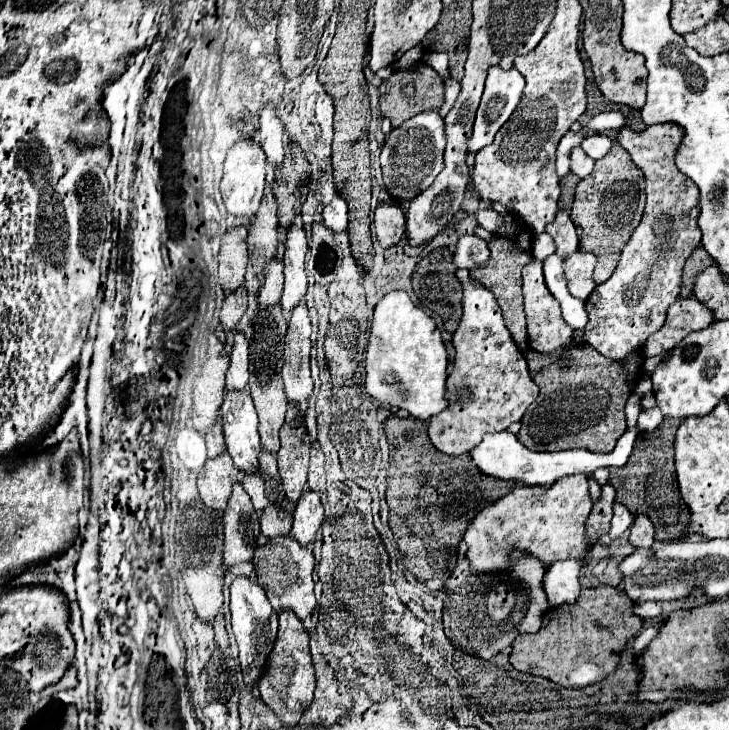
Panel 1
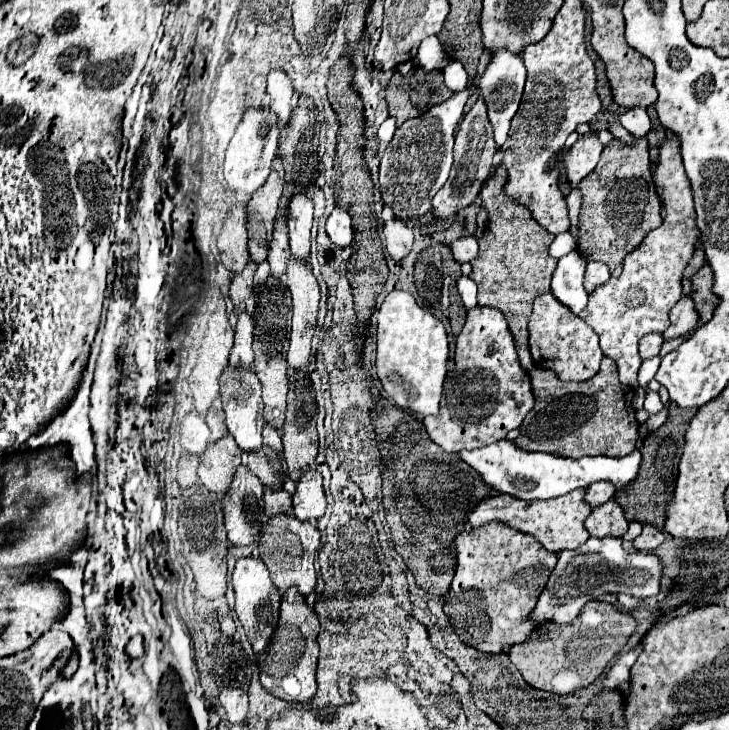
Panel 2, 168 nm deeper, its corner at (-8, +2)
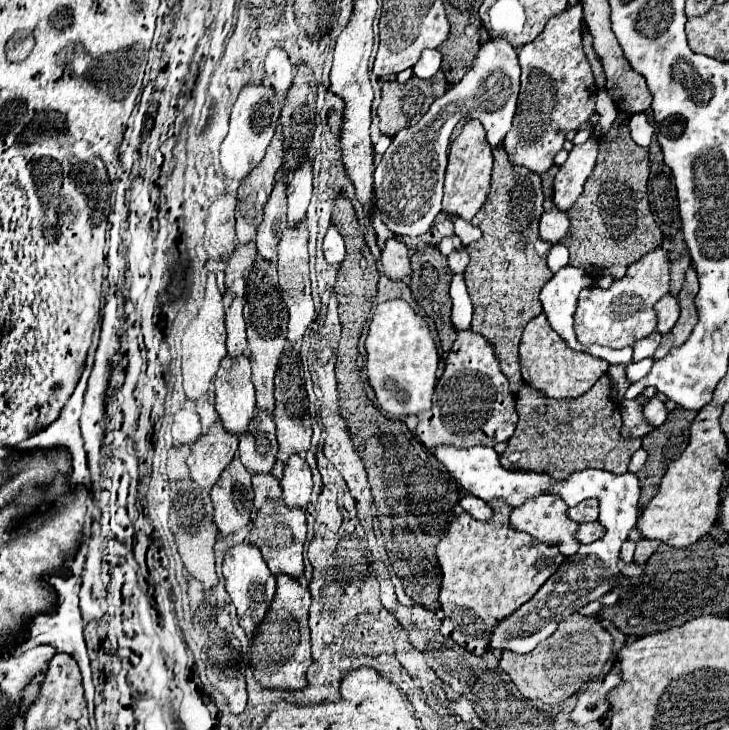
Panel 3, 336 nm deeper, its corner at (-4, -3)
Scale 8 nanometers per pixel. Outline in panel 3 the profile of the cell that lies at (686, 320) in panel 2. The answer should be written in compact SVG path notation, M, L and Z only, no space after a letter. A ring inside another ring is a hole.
M665 294L661 302L655 304L655 312L657 312L657 330L661 334L667 334L677 324L677 318L679 318L677 298L673 298L671 294Z

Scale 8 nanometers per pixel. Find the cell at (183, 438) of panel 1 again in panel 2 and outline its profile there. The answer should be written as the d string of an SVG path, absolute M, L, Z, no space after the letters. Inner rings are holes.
M191 411L181 421L179 441L181 441L181 447L189 453L193 451L193 455L201 455L203 449L209 445L209 427L197 411Z

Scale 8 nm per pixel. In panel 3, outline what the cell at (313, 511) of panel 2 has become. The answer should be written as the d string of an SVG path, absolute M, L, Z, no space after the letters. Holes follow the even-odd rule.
M299 454L289 456L289 460L285 462L281 488L283 488L285 504L301 506L301 510L307 508L313 490L313 480L305 458L301 458Z

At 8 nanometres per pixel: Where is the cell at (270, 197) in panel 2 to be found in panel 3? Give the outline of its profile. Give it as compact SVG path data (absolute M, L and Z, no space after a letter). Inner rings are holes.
M281 128L275 130L275 136L265 152L265 158L259 162L253 172L243 178L237 192L237 246L247 246L255 238L257 226L261 224L263 206L273 190L273 182L283 158L283 136Z

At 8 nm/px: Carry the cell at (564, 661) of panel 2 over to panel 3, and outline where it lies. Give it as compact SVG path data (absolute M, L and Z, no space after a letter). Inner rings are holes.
M575 612L565 618L547 640L539 642L533 652L521 656L505 650L499 660L499 668L511 676L513 684L525 698L541 700L545 704L561 704L569 696L577 694L585 682L601 674L611 656L611 646L613 640L601 628L599 620Z

